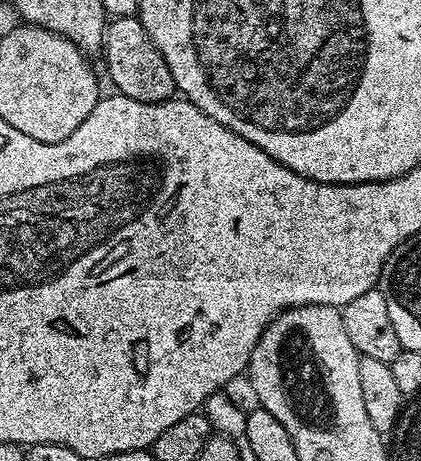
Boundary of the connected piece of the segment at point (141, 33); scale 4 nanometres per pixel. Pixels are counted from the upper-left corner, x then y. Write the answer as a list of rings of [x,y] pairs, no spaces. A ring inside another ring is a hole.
[[[139,17],[115,18],[104,27],[104,44],[102,59],[108,69],[108,78],[113,82],[115,93],[126,96],[130,100],[142,100],[146,104],[165,102],[177,93],[174,76],[170,72],[170,64],[162,56],[162,52],[150,40],[146,28]]]

